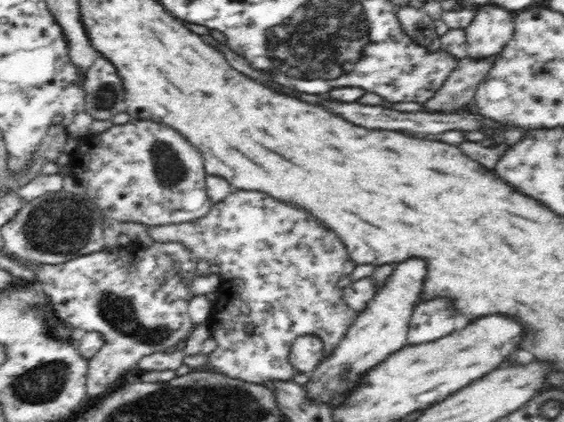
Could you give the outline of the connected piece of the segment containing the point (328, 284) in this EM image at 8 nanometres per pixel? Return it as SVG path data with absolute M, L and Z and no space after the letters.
M236 190L224 197L220 202L213 203L212 208L208 214L204 217L197 218L190 222L183 222L180 224L165 224L162 226L147 226L149 236L158 242L178 242L187 246L187 248L197 257L199 260L206 260L211 264L217 264L219 268L219 274L221 277L221 285L217 288L215 295L213 295L212 309L208 318L208 327L211 332L211 336L217 342L216 350L213 350L208 355L207 368L228 375L229 377L246 380L246 382L256 382L256 384L268 384L272 381L292 381L292 378L296 376L296 369L290 364L289 356L292 348L292 344L299 336L307 334L316 335L322 339L325 347L324 356L328 356L338 346L338 343L346 336L350 325L354 322L354 319L358 316L359 311L352 309L352 307L346 304L346 301L342 298L343 289L338 288L336 284L344 274L344 264L349 260L348 252L346 252L346 246L342 244L342 240L338 238L338 234L332 234L330 228L318 224L312 216L308 216L306 212L302 210L296 210L292 206L286 206L284 202L278 202L266 194L262 194L262 200L260 200L260 192L258 190Z

